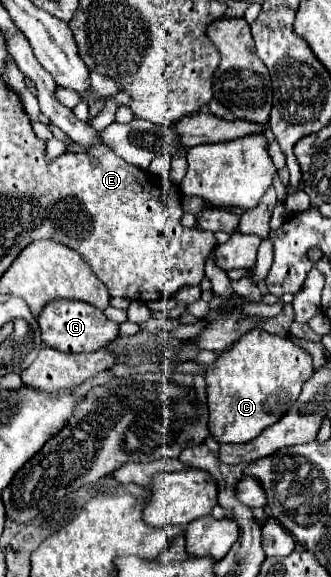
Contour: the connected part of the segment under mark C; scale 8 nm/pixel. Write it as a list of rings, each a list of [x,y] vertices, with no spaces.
[[[252,330],[242,336],[242,340],[234,342],[212,364],[208,364],[204,372],[212,438],[220,444],[244,444],[254,440],[264,428],[276,424],[294,406],[294,400],[300,396],[300,388],[310,378],[310,372],[314,372],[312,356],[290,338],[280,338],[264,330]]]

